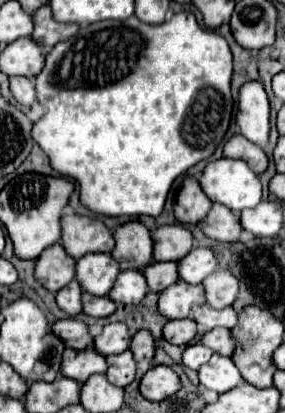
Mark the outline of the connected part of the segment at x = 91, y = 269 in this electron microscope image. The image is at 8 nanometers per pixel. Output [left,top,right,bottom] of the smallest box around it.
[75,254,119,296]

